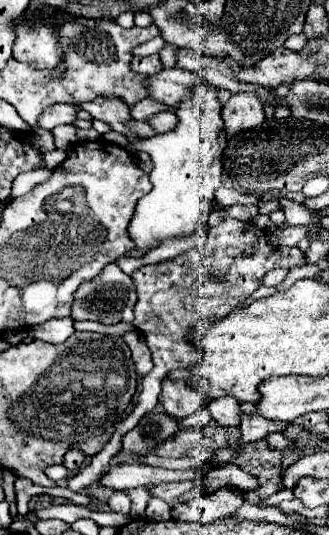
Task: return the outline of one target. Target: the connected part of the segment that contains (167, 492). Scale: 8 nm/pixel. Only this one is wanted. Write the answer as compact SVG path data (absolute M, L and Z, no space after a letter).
M163 483L163 485L157 485L157 487L149 487L149 491L155 497L161 497L171 507L175 507L179 503L179 497L185 495L191 489L195 489L195 483Z

